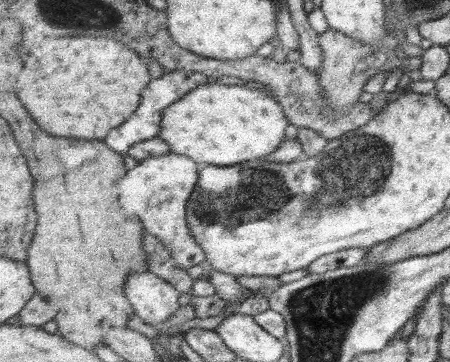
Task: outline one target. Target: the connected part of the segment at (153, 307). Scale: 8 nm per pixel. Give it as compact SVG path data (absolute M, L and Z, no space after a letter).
M140 272L130 276L126 284L129 300L144 321L153 326L165 326L182 307L182 292L168 280L154 272Z

